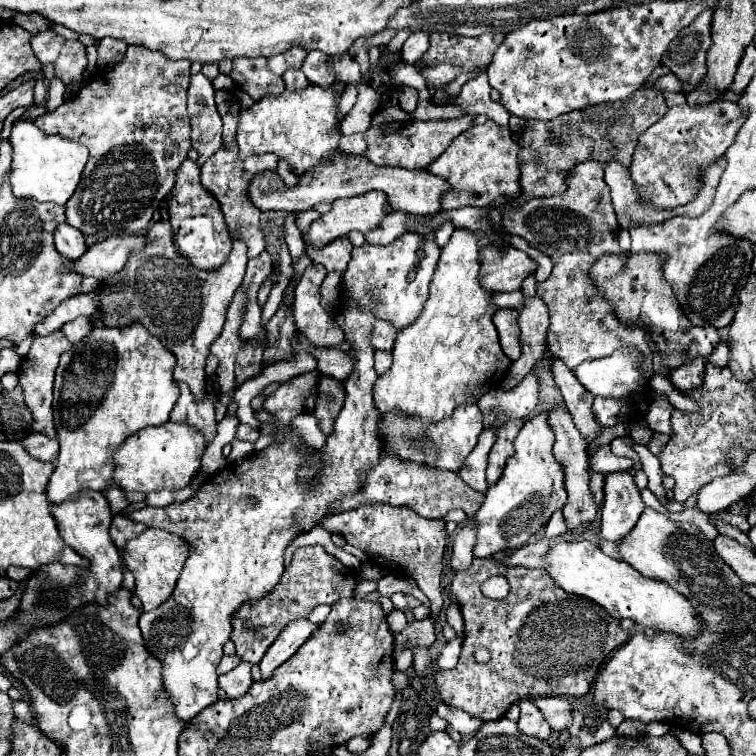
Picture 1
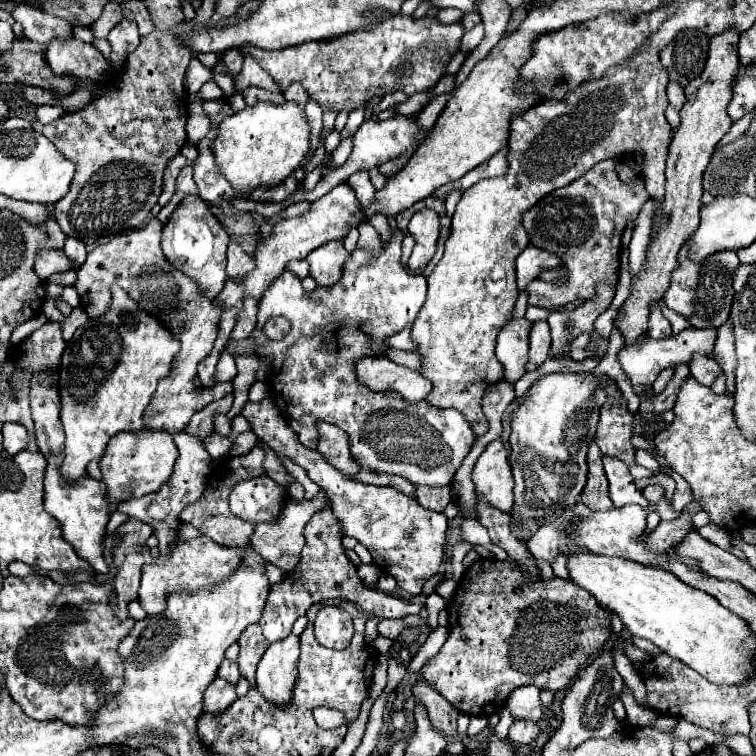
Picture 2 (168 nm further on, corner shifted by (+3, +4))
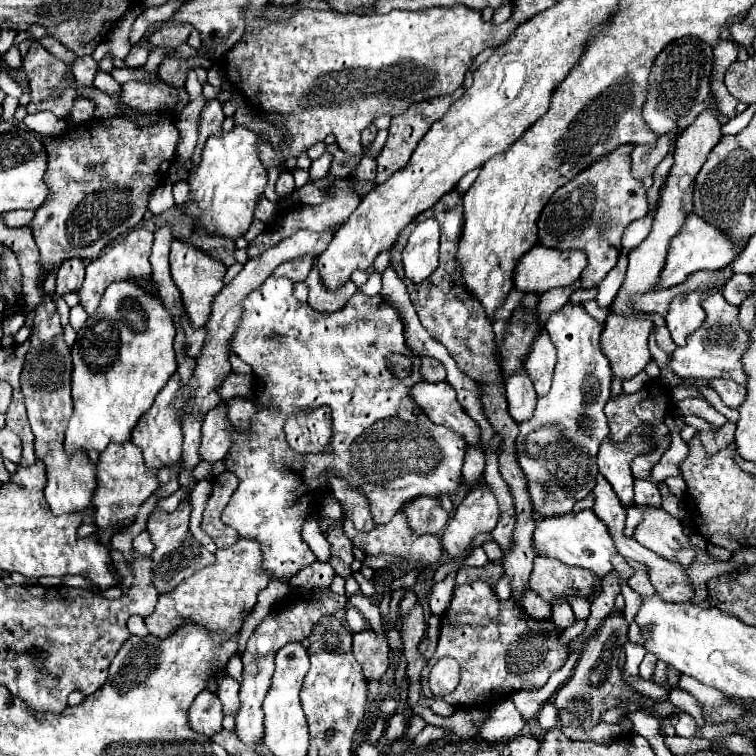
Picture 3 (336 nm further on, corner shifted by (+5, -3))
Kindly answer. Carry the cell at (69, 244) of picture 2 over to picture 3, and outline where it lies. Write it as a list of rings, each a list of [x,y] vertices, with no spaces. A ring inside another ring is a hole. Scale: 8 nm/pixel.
[[[77,258],[65,260],[57,270],[57,286],[55,286],[57,296],[63,296],[67,292],[77,292],[83,284],[83,276],[85,276],[83,260],[77,260]]]

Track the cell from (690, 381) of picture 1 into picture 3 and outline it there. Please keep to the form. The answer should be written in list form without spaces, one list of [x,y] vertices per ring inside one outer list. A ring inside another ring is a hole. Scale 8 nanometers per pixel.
[[[711,380],[711,388],[721,396],[725,406],[739,408],[745,402],[745,386],[733,382],[733,380]]]

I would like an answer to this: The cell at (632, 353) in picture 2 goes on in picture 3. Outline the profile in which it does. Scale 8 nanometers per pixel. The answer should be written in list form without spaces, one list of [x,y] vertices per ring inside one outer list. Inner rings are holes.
[[[711,292],[703,296],[703,310],[707,312],[707,318],[703,326],[689,336],[687,346],[679,346],[673,352],[673,358],[669,360],[669,366],[673,372],[681,378],[725,378],[725,380],[735,380],[737,384],[745,386],[745,370],[741,364],[741,352],[749,348],[749,332],[741,328],[739,324],[739,306],[729,304],[721,292]]]

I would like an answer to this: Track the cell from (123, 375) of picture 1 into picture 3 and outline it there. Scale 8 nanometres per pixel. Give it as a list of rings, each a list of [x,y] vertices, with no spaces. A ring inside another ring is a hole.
[[[113,282],[93,316],[87,318],[85,326],[77,332],[77,342],[71,348],[73,352],[73,404],[75,412],[69,420],[65,432],[65,450],[73,452],[103,452],[111,440],[129,440],[131,430],[139,422],[139,418],[153,406],[157,392],[167,384],[167,380],[177,370],[177,358],[173,350],[175,340],[175,324],[169,310],[161,304],[161,298],[135,286],[131,282]]]

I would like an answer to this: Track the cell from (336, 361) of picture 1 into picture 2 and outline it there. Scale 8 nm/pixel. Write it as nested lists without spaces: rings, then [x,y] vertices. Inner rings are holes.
[[[383,355],[361,357],[355,361],[357,381],[373,391],[397,391],[407,401],[421,401],[431,391],[431,383],[417,371],[395,365]]]

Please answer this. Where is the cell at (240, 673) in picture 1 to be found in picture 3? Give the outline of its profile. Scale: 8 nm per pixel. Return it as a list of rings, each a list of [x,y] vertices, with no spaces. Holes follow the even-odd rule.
[[[203,690],[193,700],[187,716],[189,716],[189,726],[193,726],[197,734],[211,738],[213,734],[221,732],[221,720],[223,720],[221,702],[209,690]]]

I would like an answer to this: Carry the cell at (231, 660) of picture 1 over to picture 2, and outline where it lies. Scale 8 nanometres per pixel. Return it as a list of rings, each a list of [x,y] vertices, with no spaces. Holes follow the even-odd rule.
[[[223,661],[221,663],[221,667],[219,667],[219,677],[221,679],[225,679],[225,681],[229,681],[229,683],[237,683],[239,681],[239,667],[237,667],[237,661]]]

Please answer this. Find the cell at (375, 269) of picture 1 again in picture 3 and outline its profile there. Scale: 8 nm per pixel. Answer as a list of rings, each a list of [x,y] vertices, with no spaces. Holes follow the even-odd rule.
[[[269,276],[243,300],[243,316],[241,324],[237,326],[237,336],[233,336],[233,350],[251,366],[259,390],[255,398],[257,412],[251,418],[247,434],[229,426],[231,450],[225,456],[225,468],[239,478],[239,488],[235,490],[231,504],[225,506],[221,520],[235,528],[239,538],[259,542],[263,552],[261,566],[271,580],[289,582],[289,578],[293,578],[301,568],[315,562],[315,554],[311,548],[307,548],[305,540],[301,540],[301,524],[305,524],[309,510],[313,508],[313,499],[314,508],[317,503],[319,510],[317,494],[321,494],[322,503],[327,499],[329,476],[333,474],[345,478],[363,492],[375,524],[385,524],[385,520],[391,520],[393,512],[401,510],[401,506],[415,496],[437,496],[439,492],[447,492],[451,496],[455,488],[459,488],[465,442],[447,426],[431,424],[431,420],[423,416],[421,408],[413,404],[409,389],[417,382],[423,382],[419,372],[421,358],[415,356],[405,344],[403,322],[397,310],[385,298],[369,298],[355,292],[343,310],[323,314],[313,310],[309,304],[301,304],[293,296],[291,280]],[[389,352],[399,352],[413,360],[410,376],[399,380],[387,370]],[[323,404],[329,404],[333,410],[333,436],[329,440],[329,448],[321,454],[305,456],[293,452],[285,444],[285,416],[295,414],[300,407],[302,411],[311,411]]]

